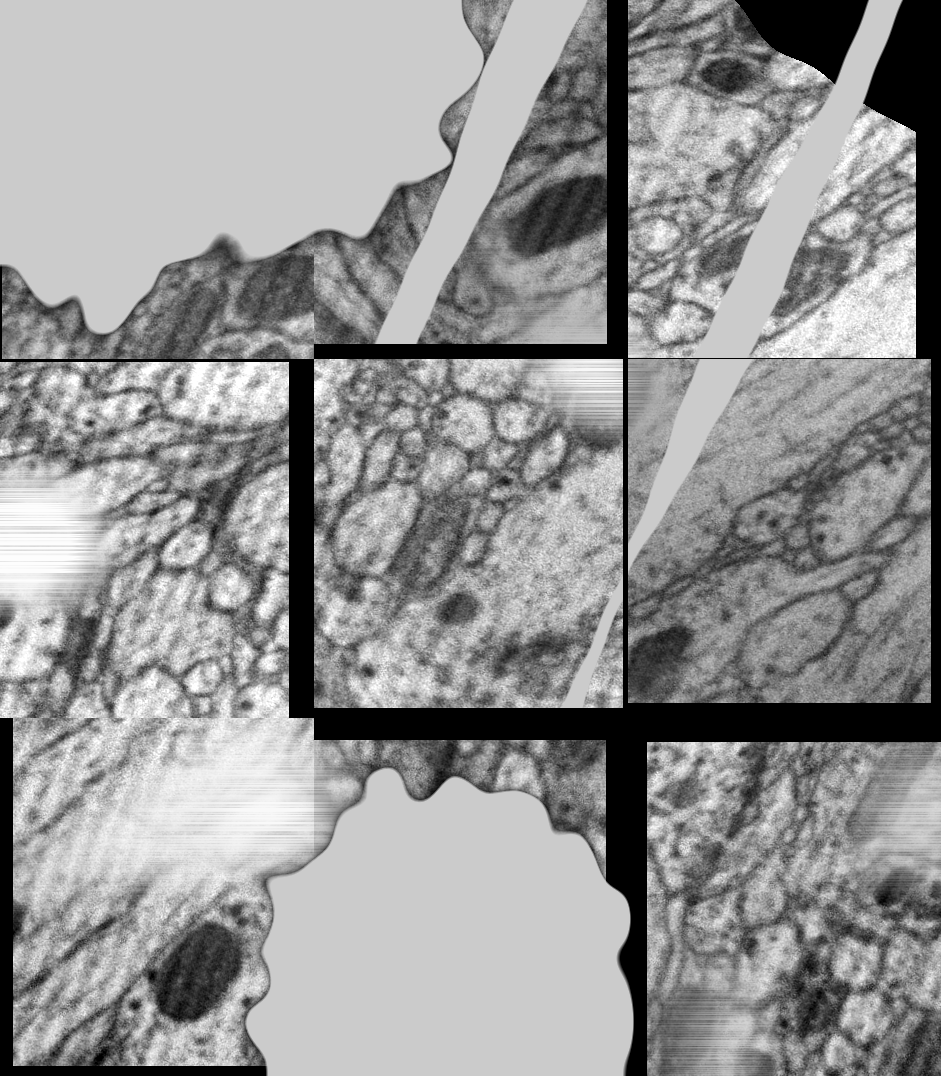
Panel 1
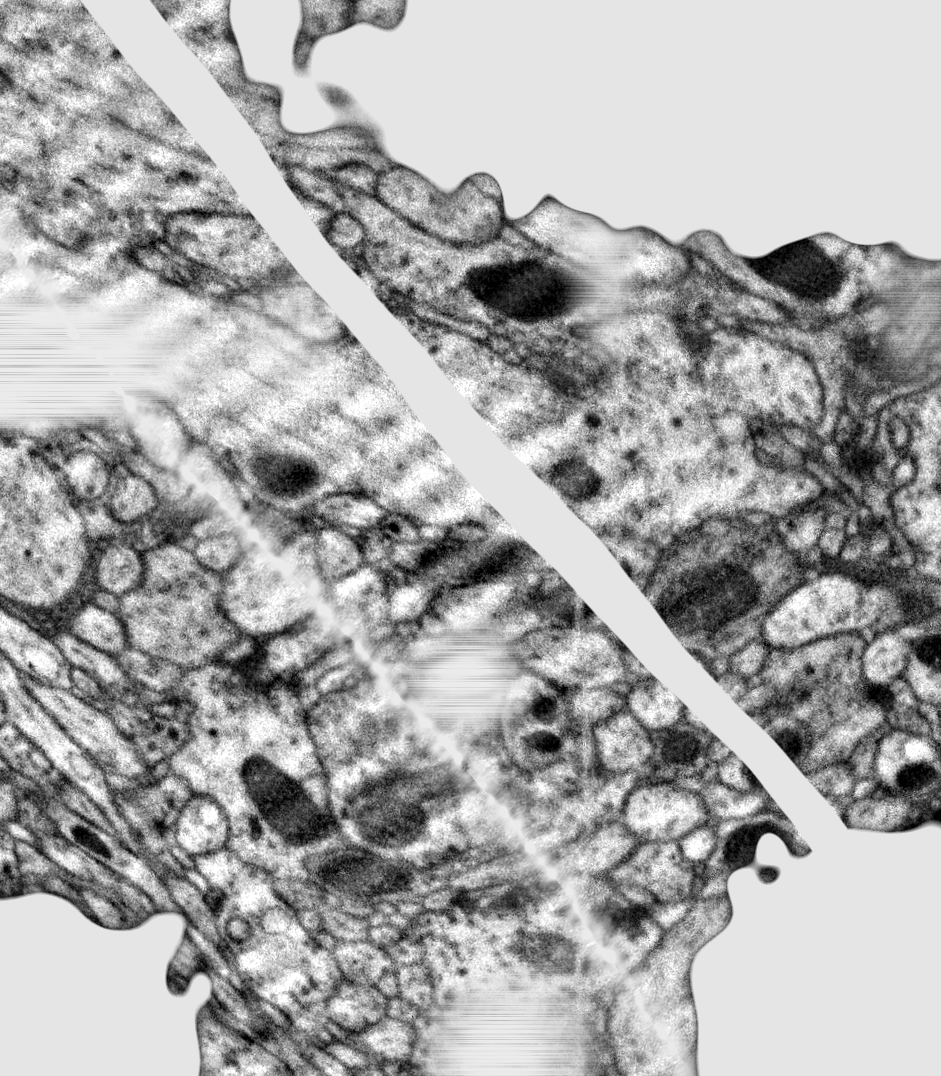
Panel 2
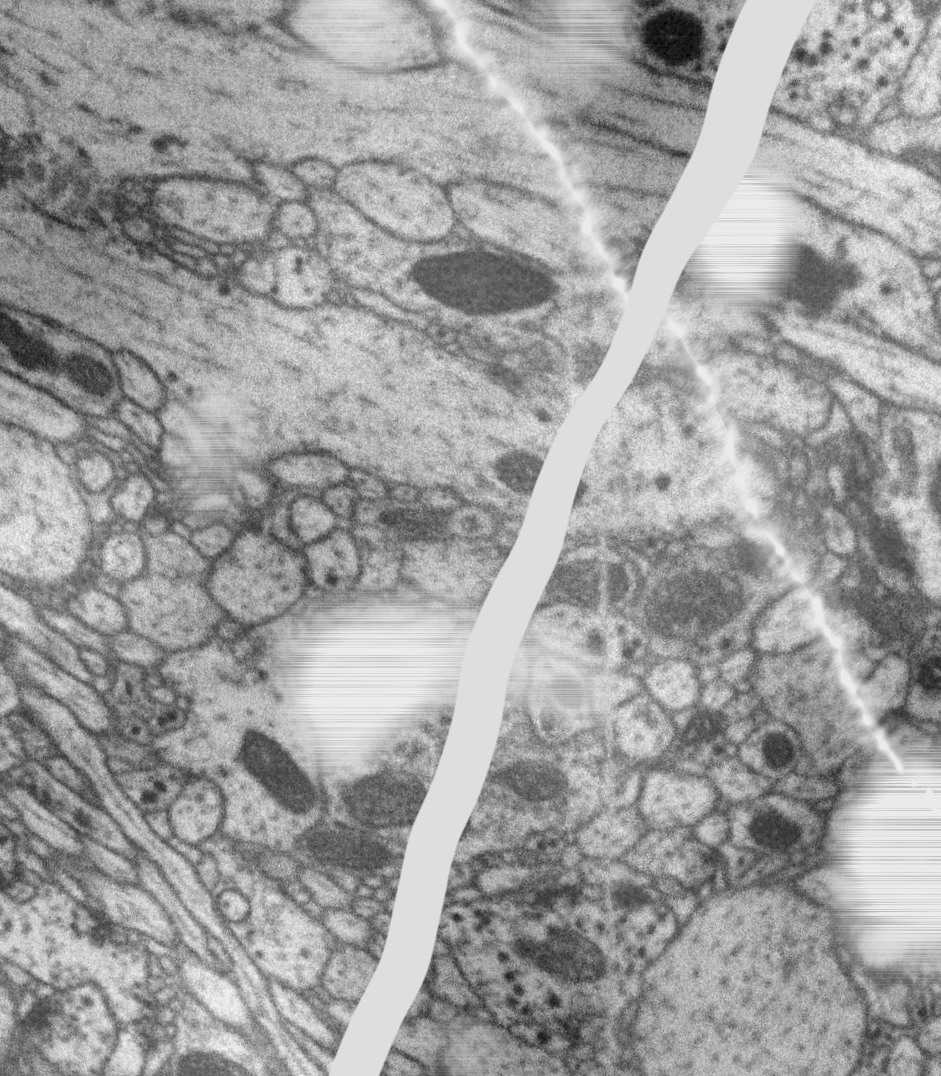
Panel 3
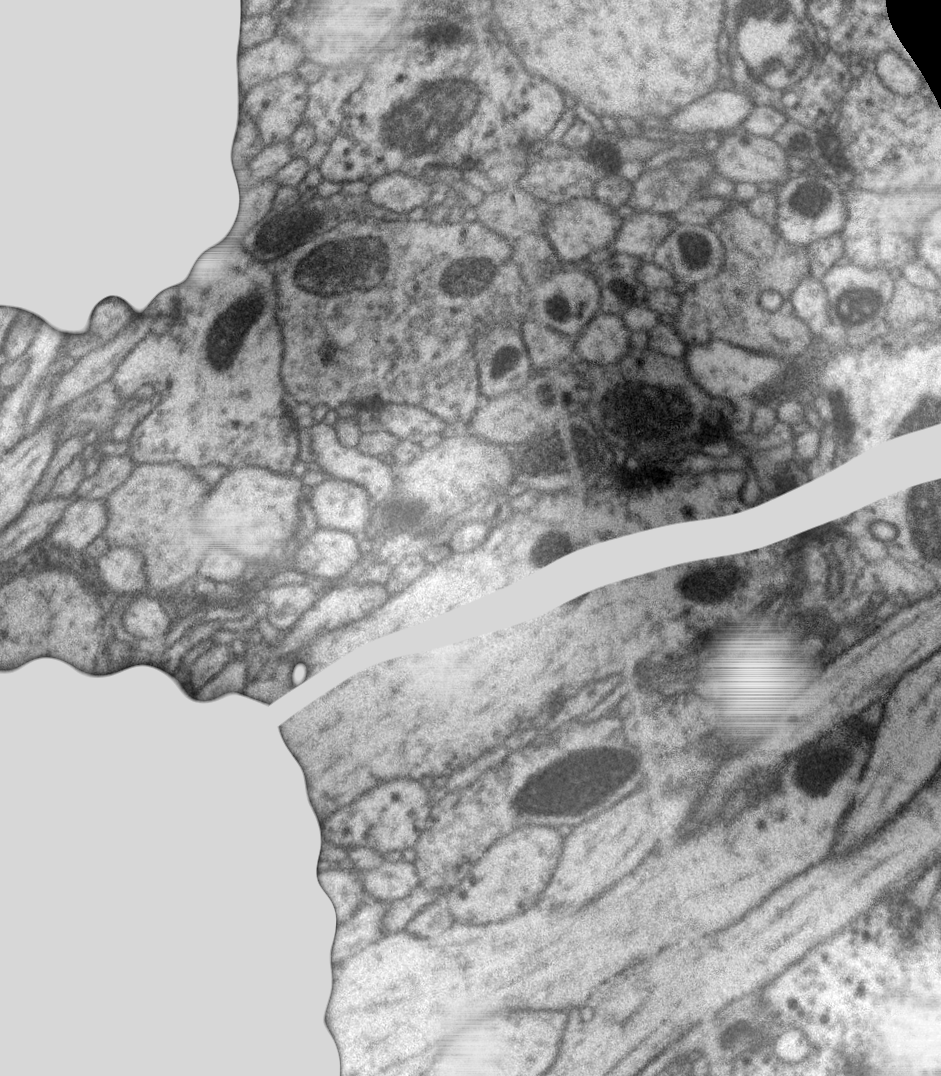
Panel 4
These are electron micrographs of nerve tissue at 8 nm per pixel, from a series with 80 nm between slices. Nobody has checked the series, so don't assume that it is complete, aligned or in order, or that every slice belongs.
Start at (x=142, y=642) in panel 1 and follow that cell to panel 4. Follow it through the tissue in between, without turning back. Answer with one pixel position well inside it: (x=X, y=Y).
(x=151, y=512)

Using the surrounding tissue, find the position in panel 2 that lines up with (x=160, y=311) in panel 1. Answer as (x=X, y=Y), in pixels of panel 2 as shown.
(x=375, y=905)

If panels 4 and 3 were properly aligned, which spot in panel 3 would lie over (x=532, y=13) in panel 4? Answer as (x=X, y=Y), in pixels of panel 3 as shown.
(x=664, y=1022)

